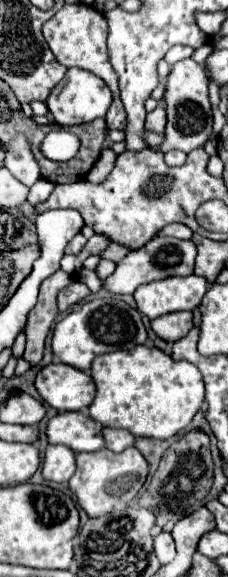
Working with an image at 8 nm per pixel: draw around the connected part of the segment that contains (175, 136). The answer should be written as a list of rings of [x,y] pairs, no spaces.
[[[192,58],[180,60],[172,66],[166,84],[166,110],[168,110],[168,124],[166,124],[166,140],[160,144],[160,152],[168,150],[182,150],[192,152],[208,142],[212,134],[212,104],[208,96],[208,78],[202,64],[196,64]]]

